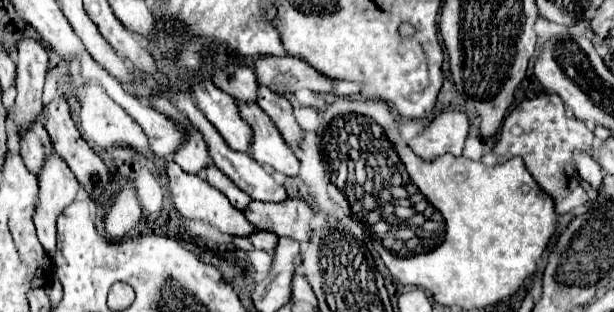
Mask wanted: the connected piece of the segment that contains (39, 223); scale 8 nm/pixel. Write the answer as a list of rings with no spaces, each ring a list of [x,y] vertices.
[[[56,154],[46,160],[42,174],[38,176],[40,198],[34,214],[34,224],[38,232],[38,240],[44,246],[44,252],[54,258],[56,254],[56,220],[66,206],[76,200],[78,180],[68,170],[66,162],[62,162]]]

